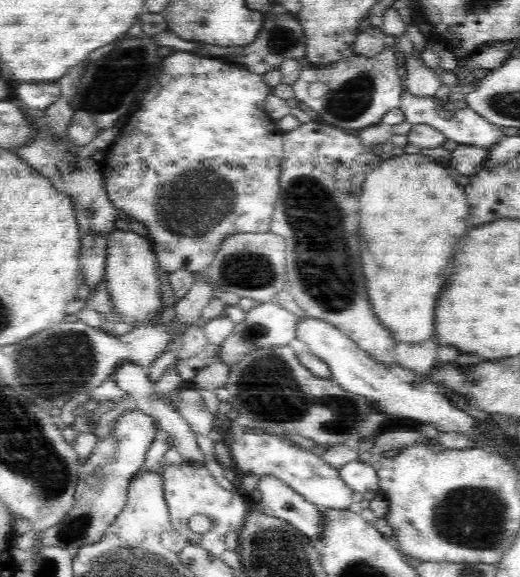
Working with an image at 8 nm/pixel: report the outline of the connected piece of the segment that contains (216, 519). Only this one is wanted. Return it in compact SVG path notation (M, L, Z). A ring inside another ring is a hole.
M187 463L181 465L162 464L162 489L164 489L168 510L171 511L170 525L172 528L179 531L181 537L187 537L187 541L193 541L196 545L209 551L214 557L221 558L226 551L227 533L241 530L249 514L249 507L243 499L243 494L219 486L206 466L196 468ZM198 513L207 516L213 522L213 528L201 535L189 531L188 526L189 519Z

